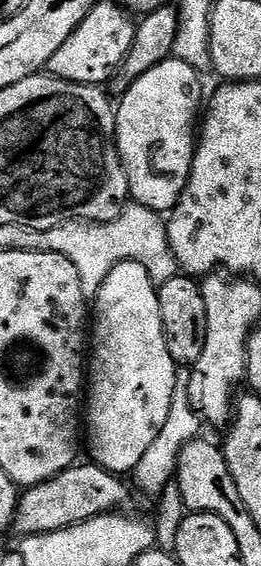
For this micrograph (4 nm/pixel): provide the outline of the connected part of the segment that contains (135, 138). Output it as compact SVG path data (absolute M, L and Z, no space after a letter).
M171 56L150 68L119 99L116 143L126 168L128 192L135 205L171 212L182 196L198 141L198 119L202 114L200 78L190 64Z

